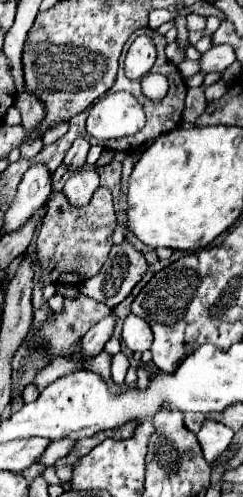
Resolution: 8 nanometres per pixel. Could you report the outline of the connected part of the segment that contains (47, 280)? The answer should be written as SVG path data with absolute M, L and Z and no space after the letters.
M97 188L87 206L69 206L63 192L53 194L47 202L47 214L43 216L43 226L37 238L37 262L41 264L41 284L71 284L81 286L85 280L95 276L105 264L109 250L113 246L113 232L117 226L117 216L113 210L113 196L107 188Z

